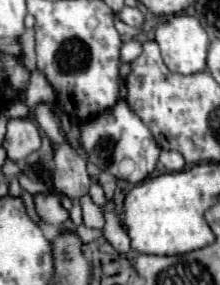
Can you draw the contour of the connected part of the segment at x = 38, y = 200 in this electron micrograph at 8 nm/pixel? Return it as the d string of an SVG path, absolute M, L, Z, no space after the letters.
M37 194L35 196L35 210L43 222L55 224L55 226L61 226L69 218L69 212L61 206L57 194L53 194L53 196Z

